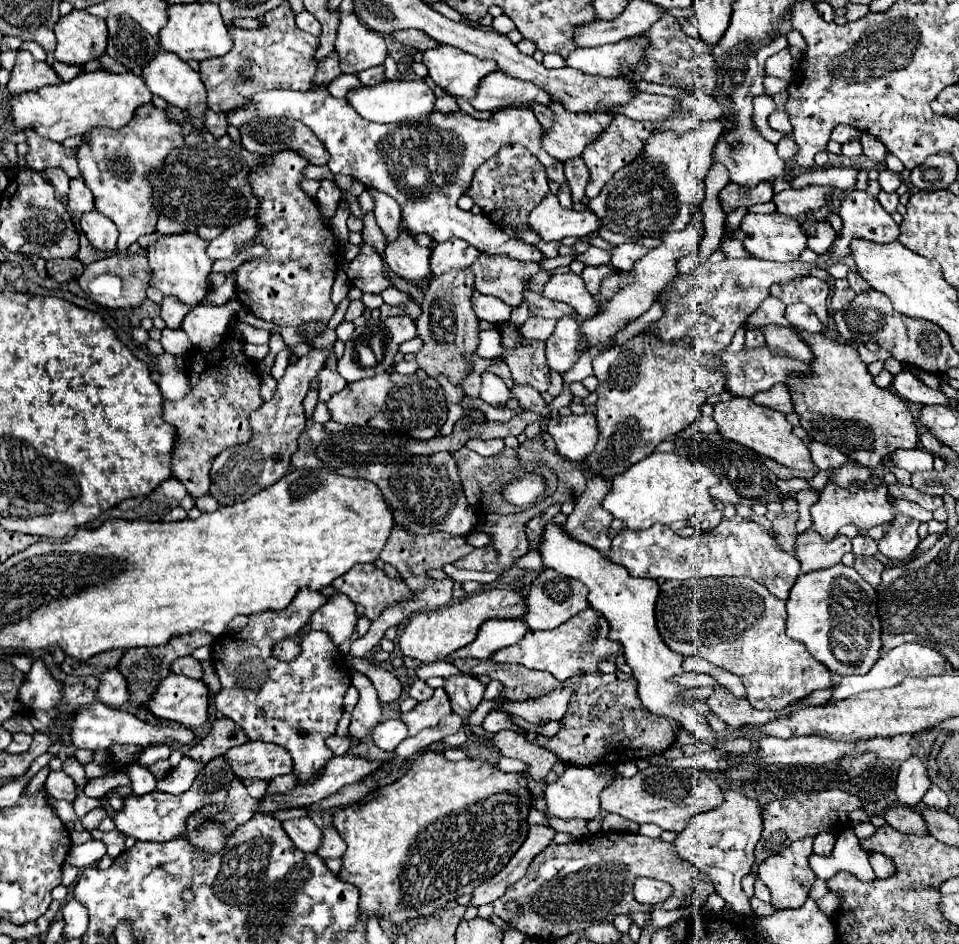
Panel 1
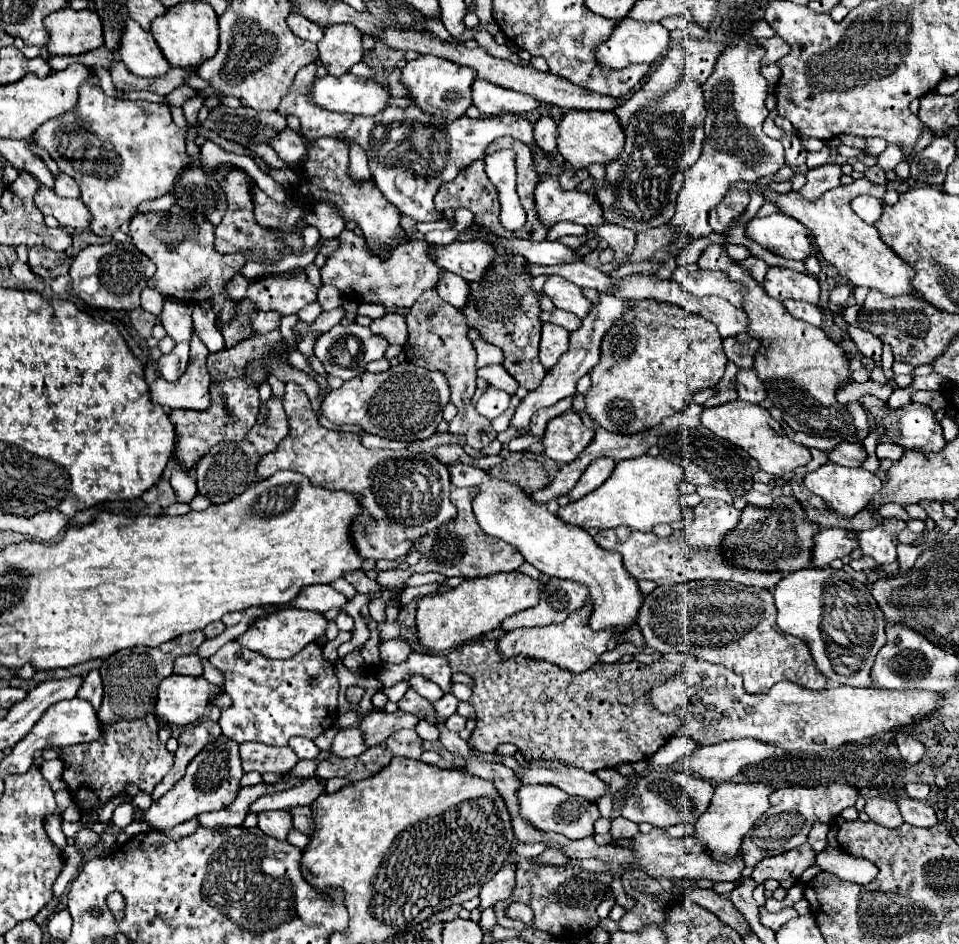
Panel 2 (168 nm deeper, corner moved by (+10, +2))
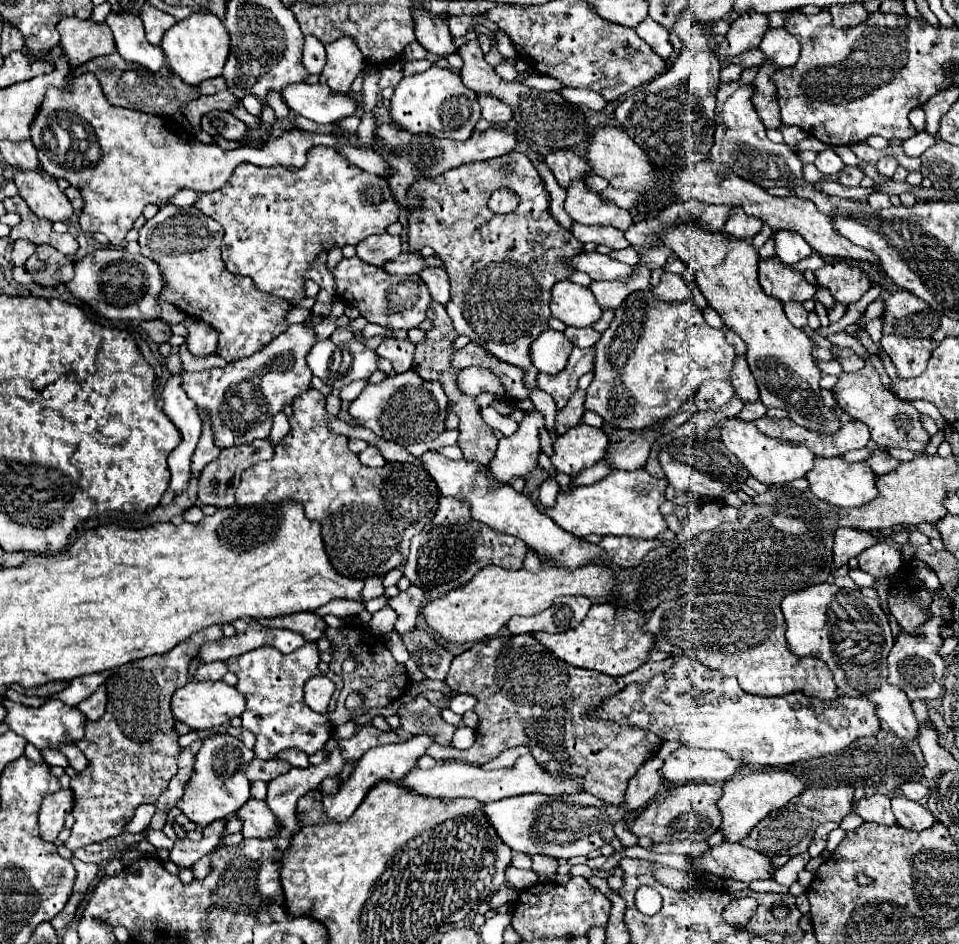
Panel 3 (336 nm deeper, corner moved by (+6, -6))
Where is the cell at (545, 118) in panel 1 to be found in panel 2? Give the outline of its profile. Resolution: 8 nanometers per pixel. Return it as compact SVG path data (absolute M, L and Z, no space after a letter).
M541 116L535 124L535 144L547 152L557 154L557 124L549 116Z

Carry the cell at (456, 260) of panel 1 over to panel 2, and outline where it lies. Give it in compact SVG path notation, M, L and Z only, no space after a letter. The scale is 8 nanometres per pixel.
M343 230L339 234L339 248L321 268L321 282L339 288L347 300L357 304L367 302L383 304L385 308L411 308L413 302L417 302L425 290L433 288L443 274L443 270L425 254L427 246L429 242L425 240L407 240L405 244L397 246L389 260L379 260L367 252L363 238Z

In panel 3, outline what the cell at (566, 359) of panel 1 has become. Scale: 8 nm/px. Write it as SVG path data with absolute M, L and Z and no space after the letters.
M549 328L537 338L537 342L533 342L531 362L539 372L557 374L567 366L571 350L573 344L565 338L565 334Z

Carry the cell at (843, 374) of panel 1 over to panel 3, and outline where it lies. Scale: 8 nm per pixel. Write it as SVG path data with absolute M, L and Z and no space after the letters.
M693 222L669 228L663 234L665 246L681 256L687 268L693 270L697 284L725 326L733 330L747 344L747 362L757 380L761 402L765 408L781 408L789 412L789 420L815 430L819 434L835 434L839 430L839 416L825 408L821 398L821 368L813 358L813 340L797 330L785 316L781 304L769 298L757 280L759 254L747 240L727 240L723 234L701 230Z

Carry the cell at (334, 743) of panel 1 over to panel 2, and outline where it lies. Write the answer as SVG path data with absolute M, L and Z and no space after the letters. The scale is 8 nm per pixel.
M291 738L289 740L289 746L299 754L301 760L313 760L315 756L319 756L319 748L315 746L313 740L307 740L307 738Z

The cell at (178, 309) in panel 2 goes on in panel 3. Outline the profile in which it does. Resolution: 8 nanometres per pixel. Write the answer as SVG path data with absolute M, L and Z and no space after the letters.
M185 318L183 320L185 328L187 328L187 338L185 338L185 344L189 348L189 352L193 356L209 356L209 354L215 354L217 350L217 332L207 324L207 322L201 322L199 318Z

